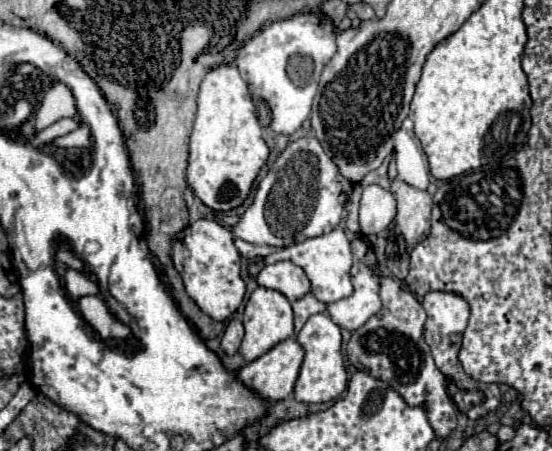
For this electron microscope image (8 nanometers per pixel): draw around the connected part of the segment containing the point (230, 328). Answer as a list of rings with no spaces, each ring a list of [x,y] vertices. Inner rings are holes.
[[[232,318],[232,320],[228,322],[228,326],[226,326],[226,330],[224,330],[222,340],[220,340],[222,350],[224,350],[228,356],[236,354],[238,348],[240,348],[242,336],[244,336],[244,326],[242,326],[242,322],[240,322],[238,318]]]

